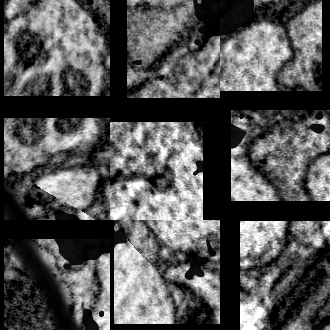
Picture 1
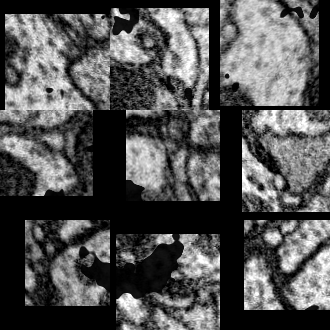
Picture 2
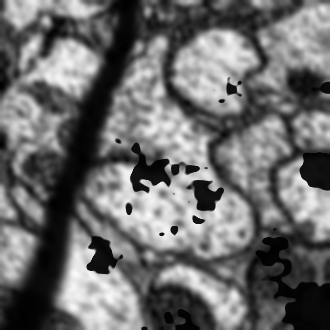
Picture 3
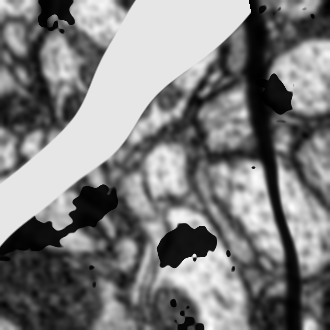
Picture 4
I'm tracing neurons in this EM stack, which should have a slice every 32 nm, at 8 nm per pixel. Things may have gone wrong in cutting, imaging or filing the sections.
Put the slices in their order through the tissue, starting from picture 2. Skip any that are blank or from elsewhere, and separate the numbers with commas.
2, 1, 3, 4

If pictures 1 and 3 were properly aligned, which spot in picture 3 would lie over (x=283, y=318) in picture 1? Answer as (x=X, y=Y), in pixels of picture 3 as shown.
(x=261, y=300)

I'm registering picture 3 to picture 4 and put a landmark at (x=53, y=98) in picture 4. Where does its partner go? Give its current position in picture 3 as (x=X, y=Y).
(x=10, y=152)

